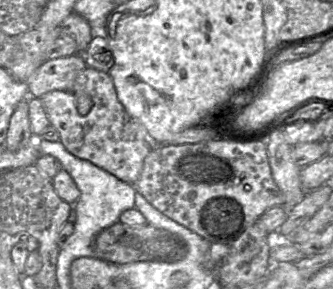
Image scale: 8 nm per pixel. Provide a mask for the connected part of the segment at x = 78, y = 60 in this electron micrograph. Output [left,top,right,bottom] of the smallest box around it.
[27,54,87,98]

